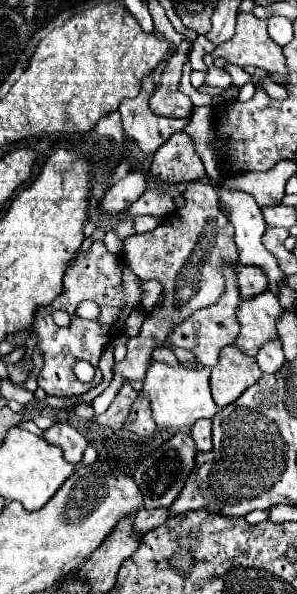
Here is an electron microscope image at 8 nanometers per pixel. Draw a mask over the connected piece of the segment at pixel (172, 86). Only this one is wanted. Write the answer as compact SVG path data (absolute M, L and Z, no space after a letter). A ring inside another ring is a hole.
M184 39L182 45L176 49L176 53L168 59L166 69L162 73L162 81L156 87L154 95L150 97L150 109L152 109L152 113L156 113L160 117L186 117L192 111L190 97L178 91L188 47L190 47L190 43L188 43L188 39Z

